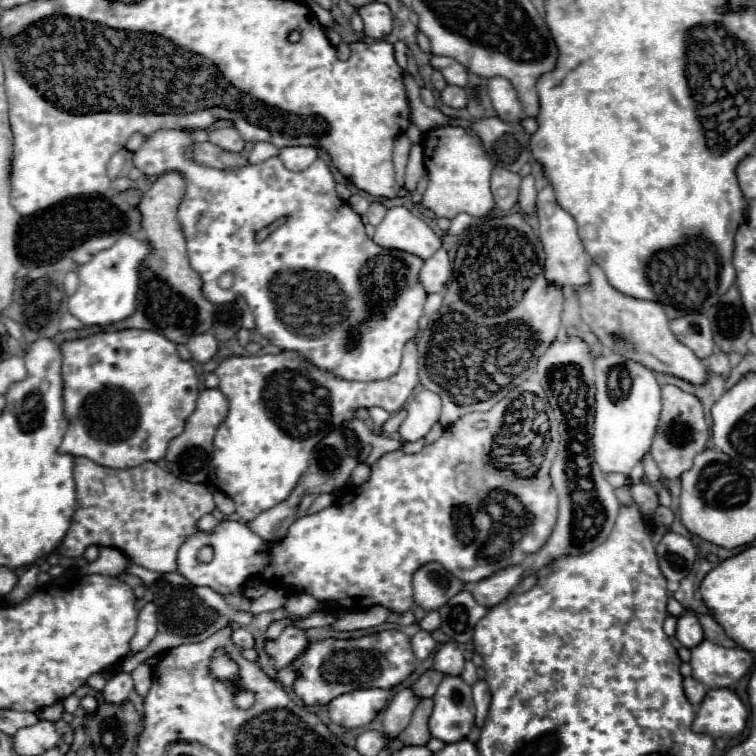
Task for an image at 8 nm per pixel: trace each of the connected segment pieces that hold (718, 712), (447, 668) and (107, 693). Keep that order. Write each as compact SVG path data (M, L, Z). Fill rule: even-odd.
M712 689L698 707L692 731L712 737L736 737L744 731L748 709L730 689Z
M448 641L440 645L434 655L434 669L442 671L444 675L460 675L464 669L464 655L456 643Z
M120 671L120 673L116 673L116 675L106 683L106 687L104 687L104 691L102 691L102 697L104 697L106 701L112 701L112 703L122 703L122 701L128 699L128 695L130 695L132 689L134 689L134 683L132 683L130 673Z

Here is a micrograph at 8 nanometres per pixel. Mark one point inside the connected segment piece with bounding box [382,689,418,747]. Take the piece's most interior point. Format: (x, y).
(398, 714)

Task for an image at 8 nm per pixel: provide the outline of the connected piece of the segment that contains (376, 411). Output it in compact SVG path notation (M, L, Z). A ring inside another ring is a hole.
M370 407L368 413L370 413L370 419L372 419L372 423L374 423L374 431L376 431L376 433L382 433L382 425L384 425L386 419L390 417L390 413L384 411L382 407Z

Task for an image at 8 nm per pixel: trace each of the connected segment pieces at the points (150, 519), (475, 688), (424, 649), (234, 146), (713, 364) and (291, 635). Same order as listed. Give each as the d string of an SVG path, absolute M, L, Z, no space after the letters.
M76 457L74 479L78 505L60 545L60 553L66 557L80 557L90 545L114 547L144 569L174 573L178 547L198 529L196 521L216 507L206 485L176 479L152 461L128 469L110 469L88 457Z
M478 681L472 685L473 702L476 708L476 725L482 727L486 715L488 715L488 707L490 707L490 689L486 681Z
M418 631L412 637L412 649L414 649L418 659L426 659L436 649L436 641L428 631Z
M222 127L222 129L210 129L208 131L208 141L224 147L226 151L242 151L244 149L244 139L236 131L236 127Z
M722 351L714 353L712 357L708 357L708 359L706 359L706 367L708 367L710 373L716 375L716 377L726 379L726 377L730 375L730 361L728 361L728 355L724 355Z
M289 626L276 641L266 643L266 653L272 655L276 665L282 669L300 655L304 655L308 647L310 647L310 639L306 635L306 629Z

